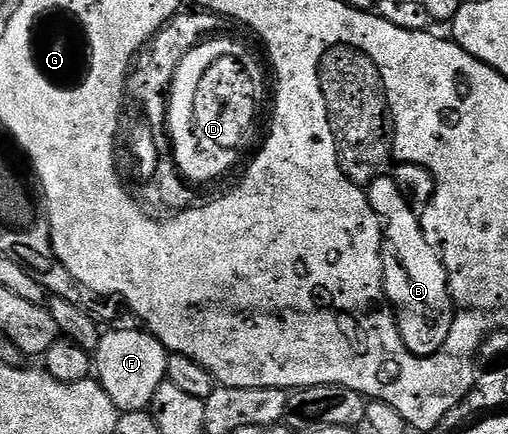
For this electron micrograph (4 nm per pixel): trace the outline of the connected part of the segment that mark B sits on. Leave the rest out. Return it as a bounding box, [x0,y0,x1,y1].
[384,217,454,355]

